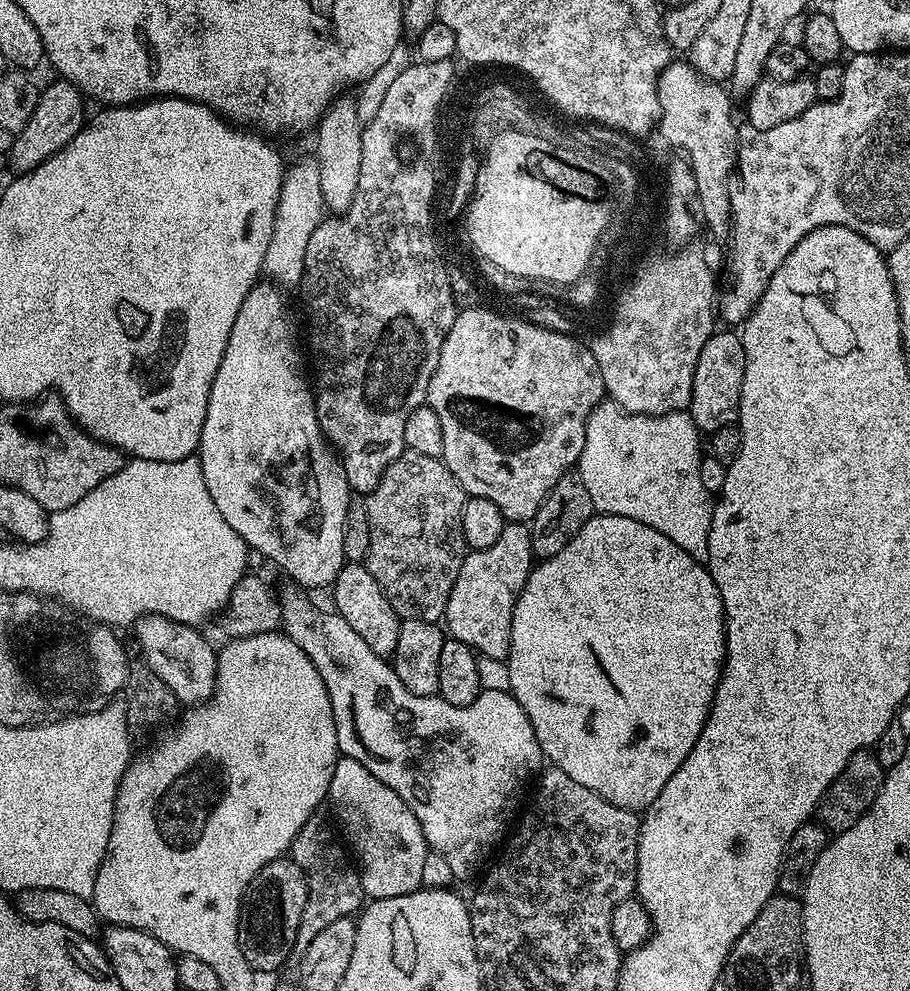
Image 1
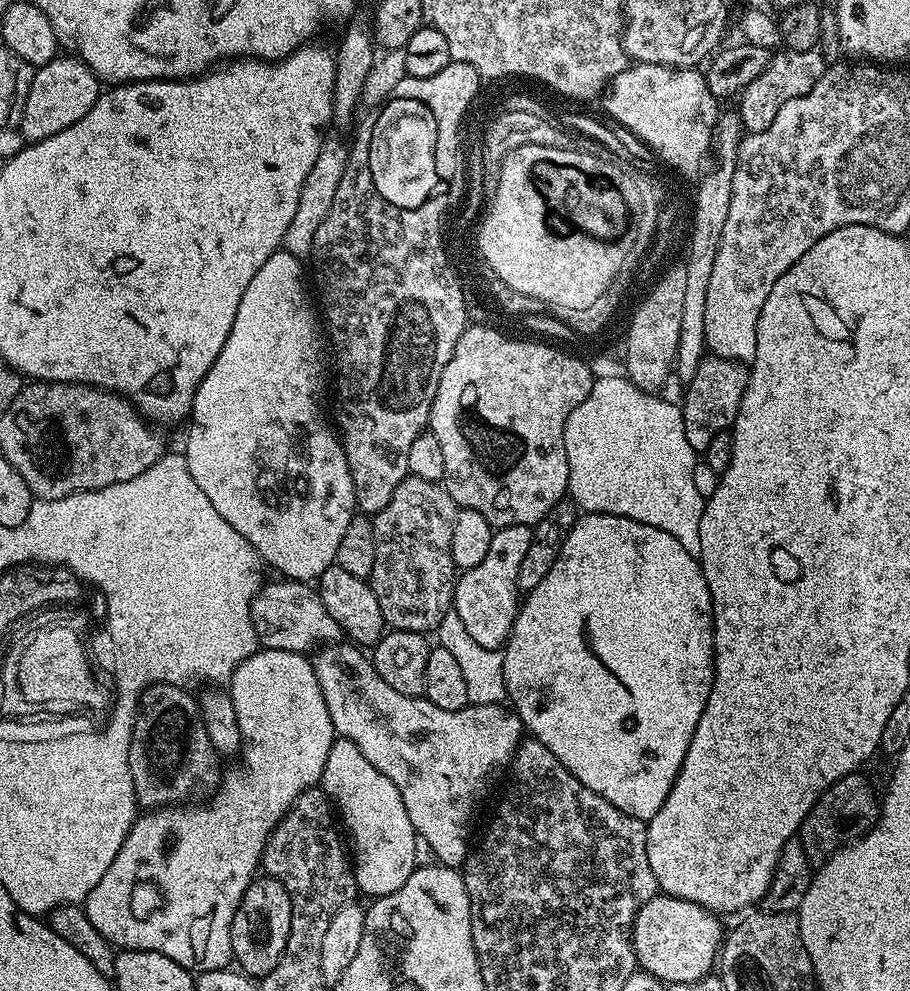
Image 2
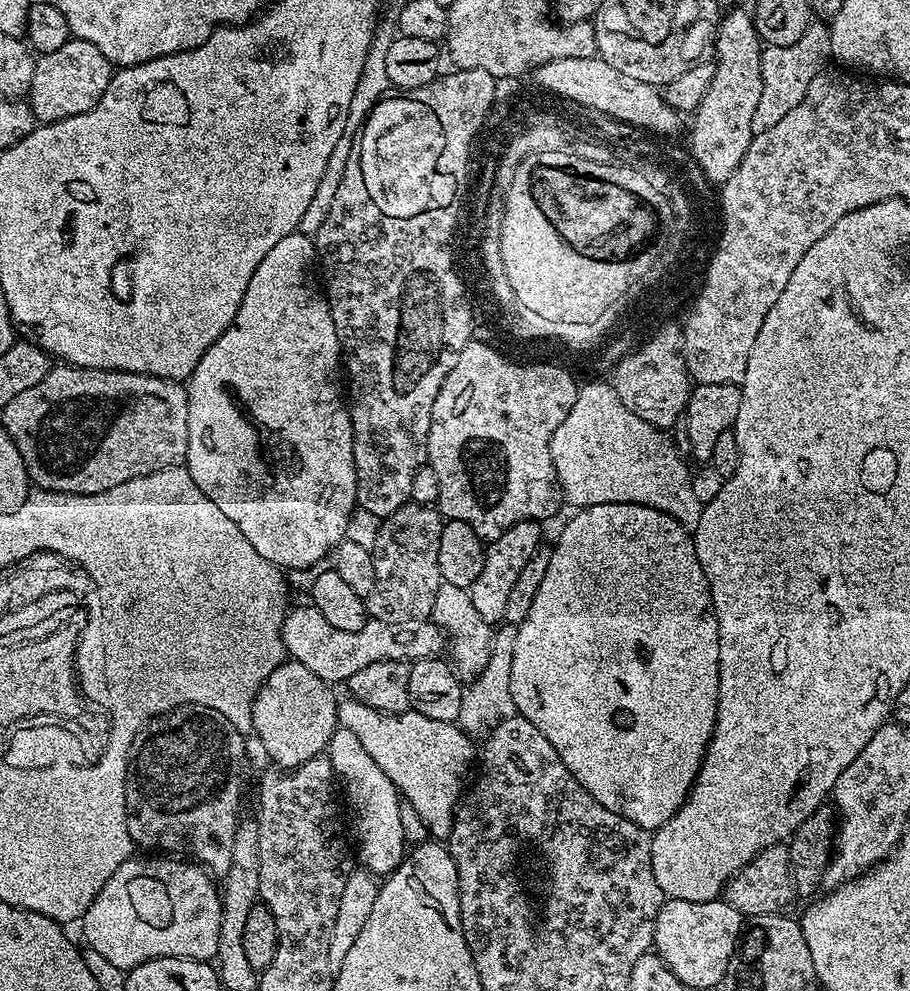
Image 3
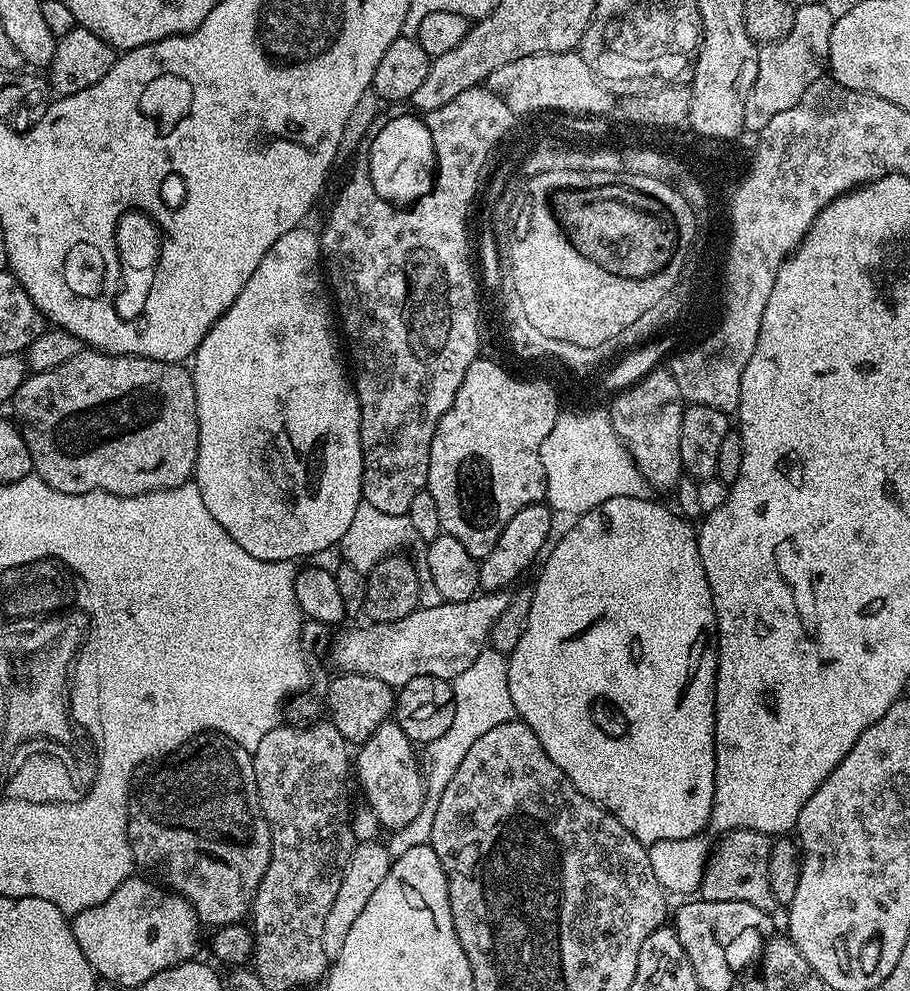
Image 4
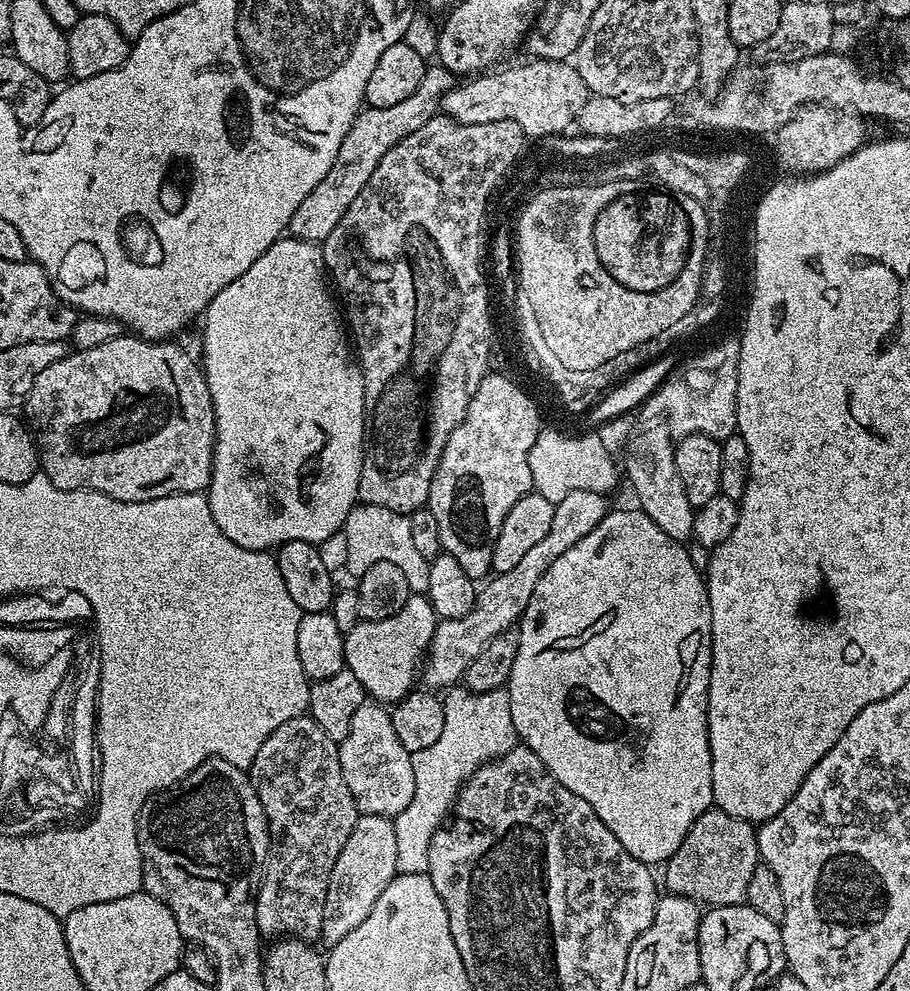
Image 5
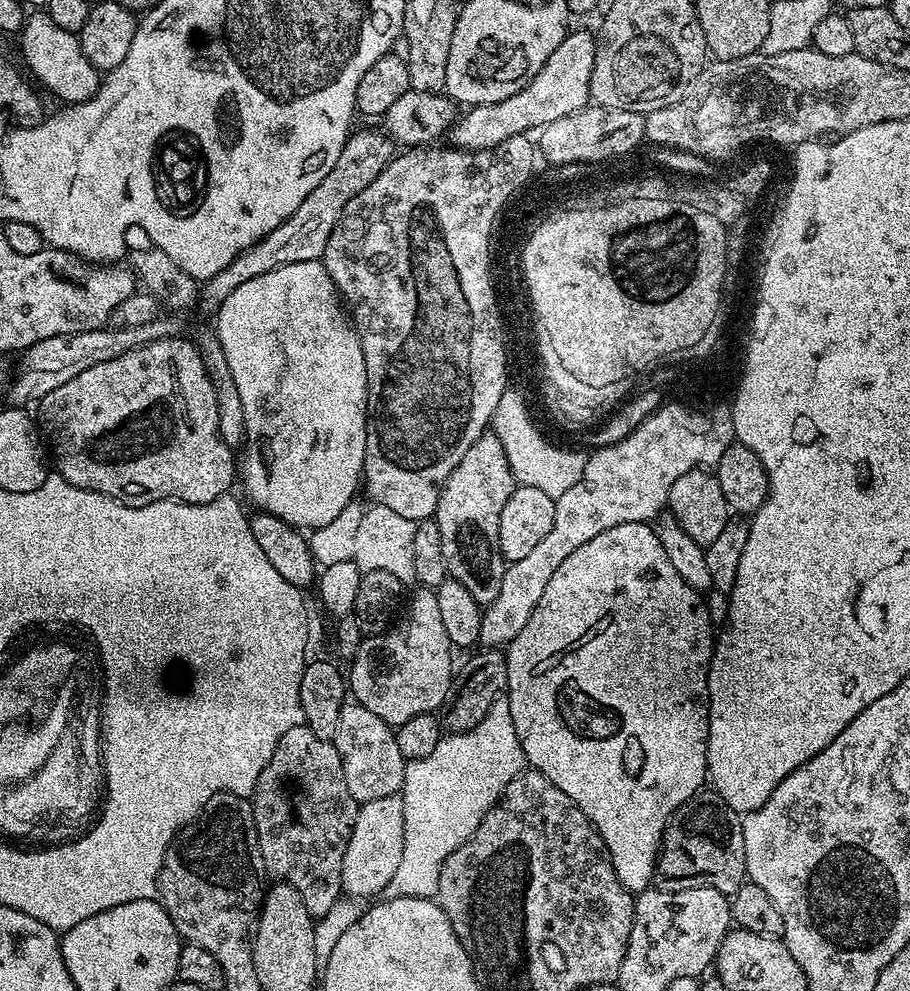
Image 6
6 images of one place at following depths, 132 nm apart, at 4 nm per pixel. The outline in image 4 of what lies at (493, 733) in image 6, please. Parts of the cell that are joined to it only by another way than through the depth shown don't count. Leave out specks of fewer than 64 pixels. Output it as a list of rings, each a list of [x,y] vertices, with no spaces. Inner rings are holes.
[[[486,646],[470,662],[470,667],[462,670],[455,680],[451,681],[454,690],[454,722],[450,722],[450,730],[442,734],[434,742],[423,745],[422,760],[428,763],[428,772],[423,773],[424,778],[424,805],[414,822],[410,826],[404,826],[402,830],[391,833],[390,851],[393,857],[406,854],[410,846],[422,846],[430,841],[430,830],[434,830],[434,810],[438,810],[438,797],[442,790],[446,790],[446,782],[454,778],[454,770],[466,758],[466,750],[482,738],[482,734],[494,730],[494,726],[502,726],[502,722],[513,719],[516,716],[514,698],[510,698],[510,682],[508,681],[508,656],[502,652],[495,652],[492,647]]]

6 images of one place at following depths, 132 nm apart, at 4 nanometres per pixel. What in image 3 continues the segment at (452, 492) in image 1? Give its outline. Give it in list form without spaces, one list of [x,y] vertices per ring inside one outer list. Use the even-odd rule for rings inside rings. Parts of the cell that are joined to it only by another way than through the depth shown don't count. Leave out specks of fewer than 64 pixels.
[[[406,503],[394,514],[383,517],[373,540],[374,590],[368,597],[371,619],[387,624],[409,624],[428,620],[434,598],[442,587],[438,570],[438,542],[446,521],[431,504]]]

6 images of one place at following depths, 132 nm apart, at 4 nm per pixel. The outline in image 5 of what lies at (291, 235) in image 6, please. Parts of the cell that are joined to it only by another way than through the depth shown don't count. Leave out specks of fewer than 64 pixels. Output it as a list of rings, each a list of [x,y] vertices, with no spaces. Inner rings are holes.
[[[428,66],[425,67],[424,77],[418,90],[414,90],[414,94],[410,94],[410,98],[406,98],[394,106],[365,107],[359,112],[346,134],[346,138],[342,138],[342,146],[338,146],[338,158],[334,158],[334,166],[330,166],[330,174],[326,174],[326,178],[322,178],[322,182],[318,182],[318,186],[314,186],[314,190],[310,190],[310,194],[306,194],[302,206],[298,206],[298,210],[294,210],[294,218],[290,218],[288,223],[288,232],[297,240],[323,242],[330,234],[330,230],[334,230],[334,226],[338,226],[338,222],[342,222],[342,214],[346,214],[350,202],[354,202],[354,198],[358,198],[358,194],[362,194],[362,186],[366,186],[366,182],[370,182],[370,174],[374,174],[374,170],[378,166],[378,162],[382,162],[386,150],[390,150],[399,140],[411,134],[414,122],[430,120],[437,115],[441,109],[444,95],[451,88],[456,87],[457,83],[457,77],[447,68]]]

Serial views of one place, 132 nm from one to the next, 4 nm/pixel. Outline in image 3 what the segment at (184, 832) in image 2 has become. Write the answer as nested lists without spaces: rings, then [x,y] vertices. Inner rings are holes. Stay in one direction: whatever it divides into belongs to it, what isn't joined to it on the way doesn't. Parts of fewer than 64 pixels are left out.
[[[295,662],[279,664],[265,678],[260,689],[256,692],[256,700],[252,704],[252,732],[260,739],[264,752],[272,756],[277,769],[291,770],[299,764],[304,764],[310,758],[321,755],[327,749],[330,738],[338,726],[336,718],[337,697],[332,697],[333,689],[314,670],[306,670],[306,666]],[[168,854],[140,855],[122,862],[90,902],[82,918],[83,943],[125,970],[167,956],[211,961],[218,950],[222,896],[209,869]]]

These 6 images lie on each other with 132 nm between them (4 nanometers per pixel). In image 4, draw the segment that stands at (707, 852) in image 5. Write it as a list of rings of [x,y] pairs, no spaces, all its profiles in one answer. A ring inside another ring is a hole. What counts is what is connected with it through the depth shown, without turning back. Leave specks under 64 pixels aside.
[[[735,828],[733,832],[725,832],[719,837],[720,841],[708,853],[708,863],[704,866],[702,882],[698,889],[699,899],[710,902],[750,902],[750,906],[758,906],[765,910],[777,907],[774,894],[770,890],[770,876],[768,863],[770,862],[770,850],[772,840],[754,830]]]

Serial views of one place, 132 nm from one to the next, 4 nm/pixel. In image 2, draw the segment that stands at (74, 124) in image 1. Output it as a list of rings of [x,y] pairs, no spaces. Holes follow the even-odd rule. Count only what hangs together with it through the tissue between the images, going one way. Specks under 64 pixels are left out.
[[[58,54],[50,62],[35,69],[30,82],[30,94],[26,94],[26,110],[22,110],[22,122],[19,133],[25,141],[35,142],[45,140],[62,130],[66,126],[74,126],[94,106],[102,91],[102,82],[80,61],[75,54]]]

